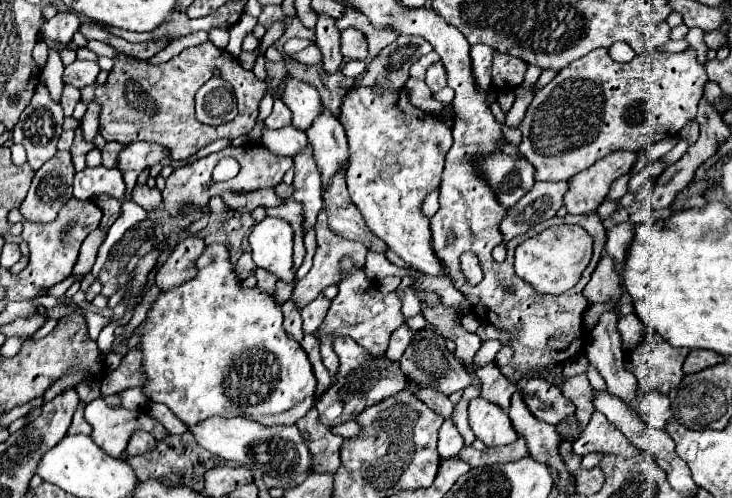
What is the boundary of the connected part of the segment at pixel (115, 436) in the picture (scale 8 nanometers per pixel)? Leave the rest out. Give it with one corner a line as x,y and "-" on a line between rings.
101,398
85,406
85,420
93,428
93,442
113,458
123,456
127,440
135,430
145,430
153,434
155,440
163,440
167,436
163,424
153,420
149,414
141,410
133,412
125,408
109,408

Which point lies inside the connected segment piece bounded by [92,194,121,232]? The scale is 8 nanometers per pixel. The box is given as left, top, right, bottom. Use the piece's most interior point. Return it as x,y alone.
110,207

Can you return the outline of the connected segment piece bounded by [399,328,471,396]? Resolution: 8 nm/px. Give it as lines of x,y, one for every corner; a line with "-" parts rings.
429,328
413,334
413,340
407,346
407,350
403,352
399,366
401,366
403,374
413,376
413,380
417,380
419,384
433,384
433,388
441,388
441,392
445,392
445,396
453,394
455,390
465,390
471,384
471,374
463,368
461,360
447,350
445,338

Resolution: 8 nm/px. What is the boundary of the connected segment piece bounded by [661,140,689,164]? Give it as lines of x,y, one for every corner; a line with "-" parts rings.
681,140
681,142
679,142
679,144
677,144
677,146
667,154
667,156
663,156
661,160
667,162
667,164
675,164
675,162
677,162
685,152
687,152
687,148
689,148
689,142
687,142
687,140

